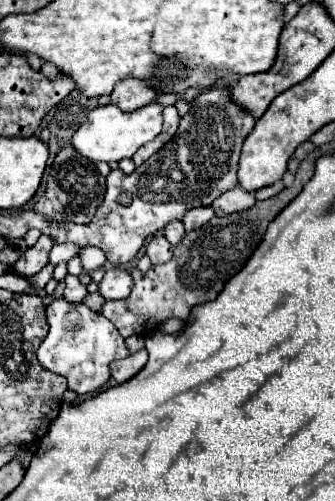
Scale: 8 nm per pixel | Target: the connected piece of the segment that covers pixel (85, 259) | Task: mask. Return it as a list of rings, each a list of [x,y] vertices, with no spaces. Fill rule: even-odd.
[[[82,247],[80,249],[80,259],[82,259],[84,271],[88,271],[88,273],[98,269],[98,267],[102,267],[106,263],[106,255],[98,247]]]

